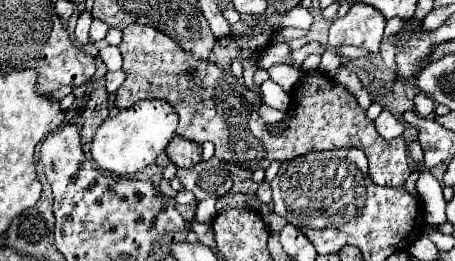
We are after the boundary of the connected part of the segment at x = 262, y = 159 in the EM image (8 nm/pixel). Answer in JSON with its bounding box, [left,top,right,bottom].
[114,24,410,188]

